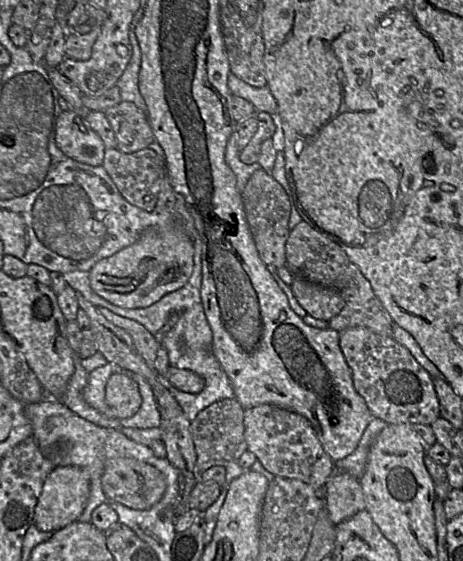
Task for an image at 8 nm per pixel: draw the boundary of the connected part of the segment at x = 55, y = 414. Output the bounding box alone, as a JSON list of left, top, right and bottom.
[25,398,181,523]

